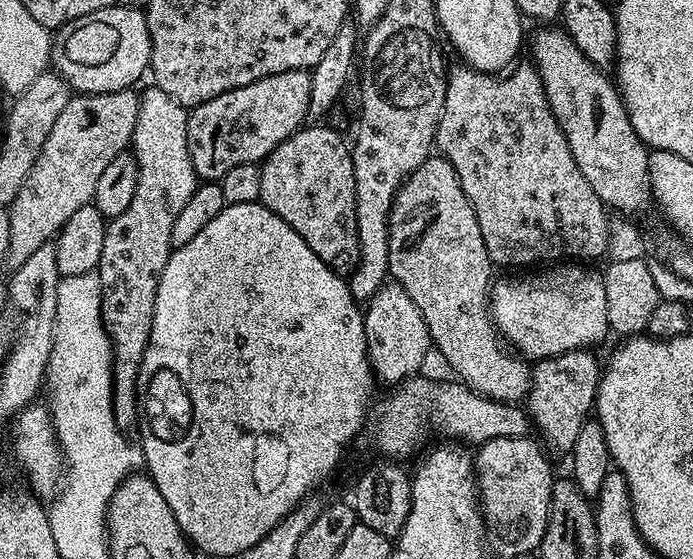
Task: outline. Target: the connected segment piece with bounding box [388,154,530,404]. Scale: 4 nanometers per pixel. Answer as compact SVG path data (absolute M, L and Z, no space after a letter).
M429 155L422 166L410 173L403 186L397 190L388 219L388 237L388 275L402 286L407 296L414 298L414 306L422 310L422 318L430 330L435 351L440 351L441 358L456 371L455 379L490 400L501 400L503 404L523 401L530 385L530 364L525 357L509 347L492 320L490 297L494 283L494 265L486 254L486 242L482 242L482 230L478 230L474 206L470 206L458 182L454 166L450 166L450 162L443 156Z

